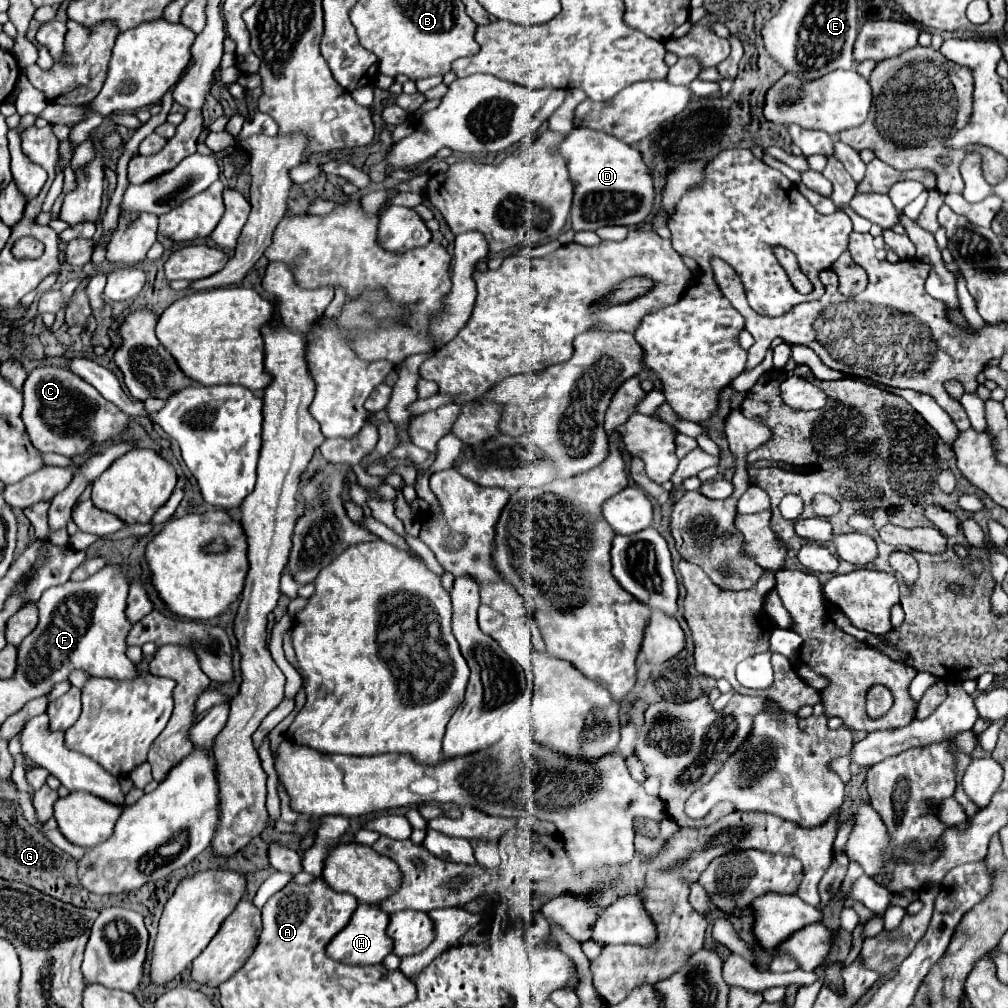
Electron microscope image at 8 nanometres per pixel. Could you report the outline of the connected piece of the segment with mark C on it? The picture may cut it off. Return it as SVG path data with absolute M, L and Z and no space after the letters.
M44 364L34 368L22 386L22 396L24 410L20 418L26 424L32 444L40 448L40 452L56 452L66 458L82 456L94 446L102 446L124 434L132 420L116 404L108 402L92 384L58 366Z

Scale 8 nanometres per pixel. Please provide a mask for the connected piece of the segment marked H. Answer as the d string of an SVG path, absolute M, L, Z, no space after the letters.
M360 904L356 908L356 912L352 914L350 924L332 938L332 944L328 946L328 956L338 962L344 962L344 964L366 964L366 966L382 964L382 960L394 948L392 938L386 934L388 922L390 922L390 916L382 908L370 906L370 904Z

